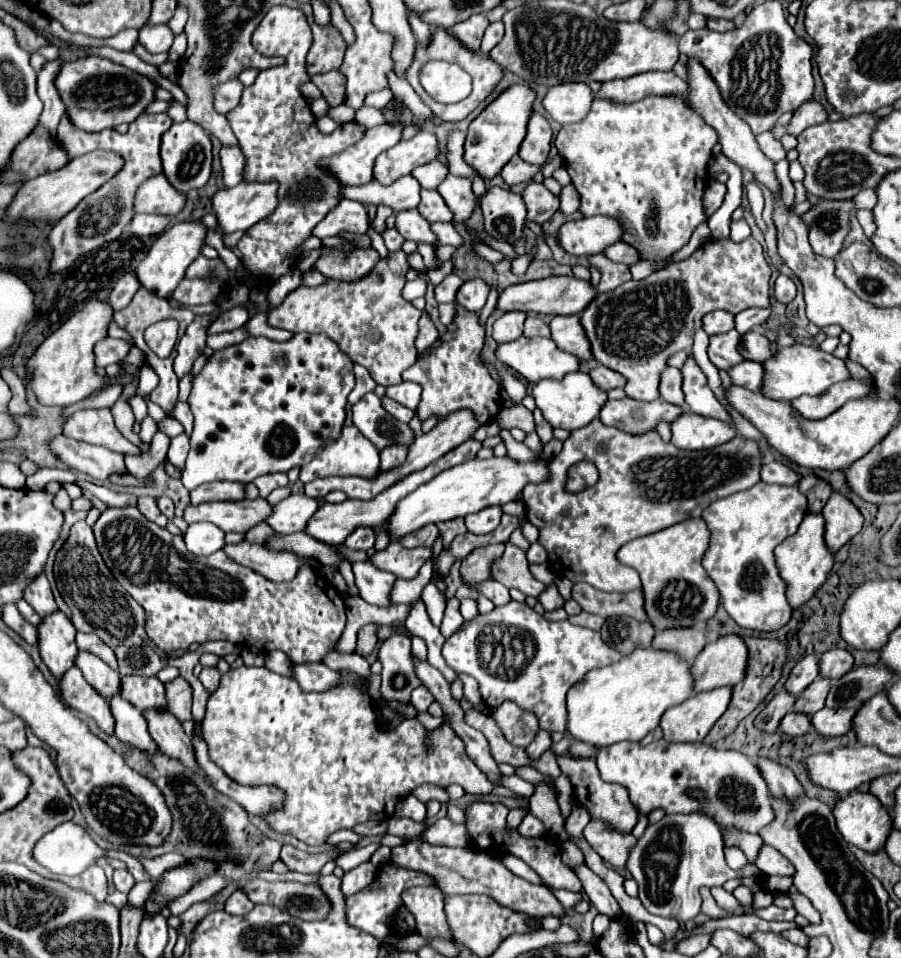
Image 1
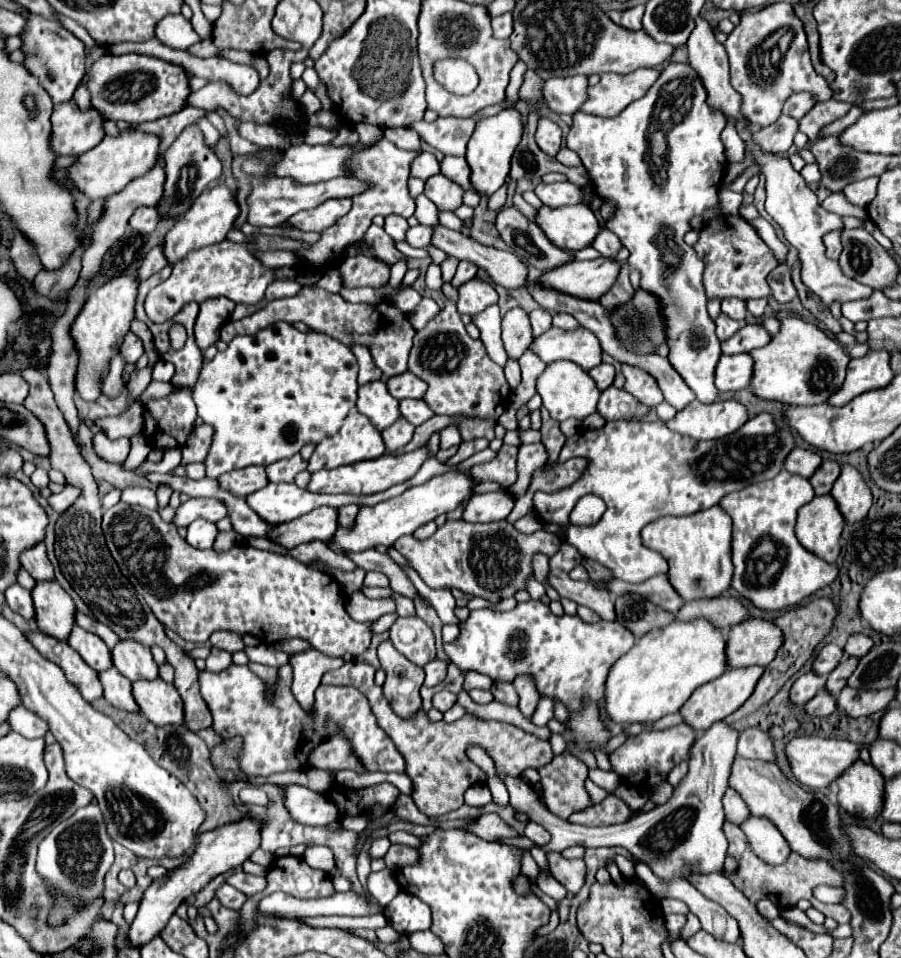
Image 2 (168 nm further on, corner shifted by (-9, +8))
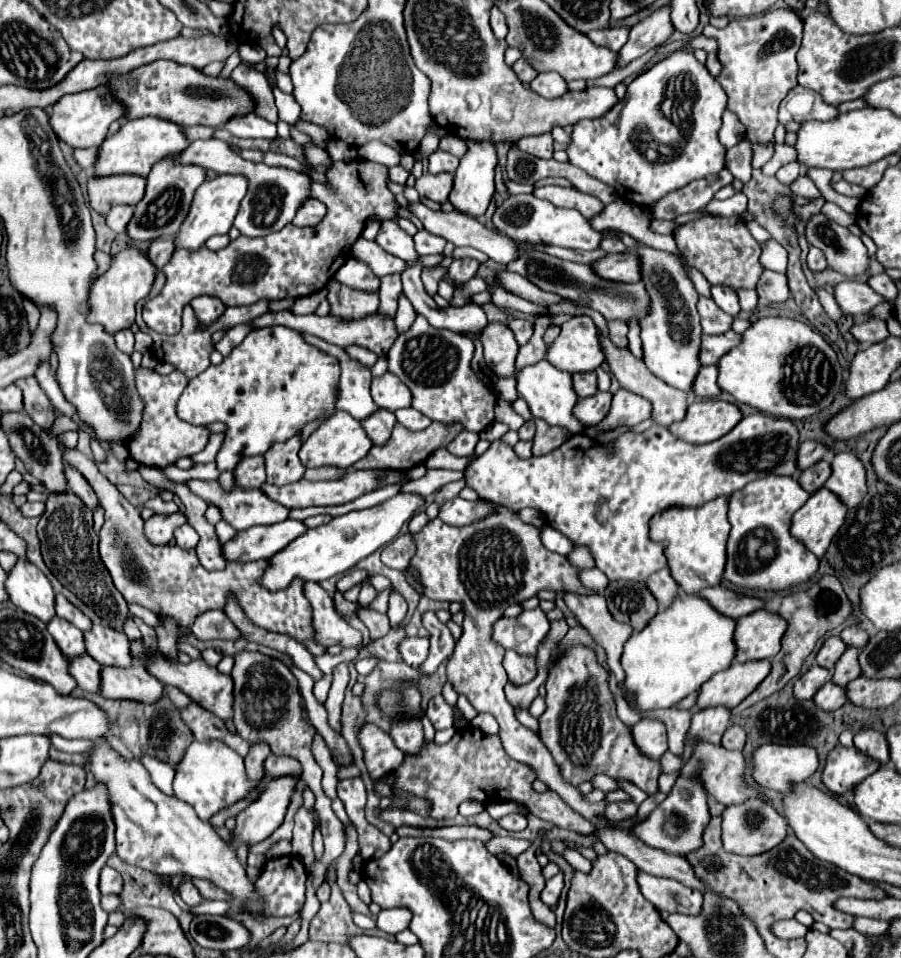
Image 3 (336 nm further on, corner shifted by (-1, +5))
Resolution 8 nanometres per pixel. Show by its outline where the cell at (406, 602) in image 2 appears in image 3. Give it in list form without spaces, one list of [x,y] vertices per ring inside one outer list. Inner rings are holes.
[[[365,579],[365,581],[363,581],[363,585],[361,585],[361,595],[359,595],[359,599],[357,599],[357,601],[359,601],[359,605],[369,605],[375,597],[377,597],[375,587]]]

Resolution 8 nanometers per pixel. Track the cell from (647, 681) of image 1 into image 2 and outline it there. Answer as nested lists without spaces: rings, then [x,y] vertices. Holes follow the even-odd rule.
[[[707,620],[671,622],[661,630],[651,630],[619,658],[605,682],[605,712],[617,724],[653,724],[667,714],[675,714],[695,688],[719,678],[727,670],[725,636]]]

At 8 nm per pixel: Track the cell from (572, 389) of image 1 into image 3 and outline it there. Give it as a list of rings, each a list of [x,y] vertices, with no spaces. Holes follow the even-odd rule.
[[[541,359],[537,365],[527,365],[517,373],[517,393],[527,401],[535,419],[543,419],[549,425],[565,427],[571,433],[581,433],[585,429],[571,413],[571,409],[577,403],[577,393],[573,391],[571,375],[567,371],[557,369],[547,359]]]

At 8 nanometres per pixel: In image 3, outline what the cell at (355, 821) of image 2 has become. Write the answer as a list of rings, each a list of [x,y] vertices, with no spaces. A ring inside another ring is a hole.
[[[239,651],[233,655],[233,659],[235,659],[235,665],[231,671],[231,677],[233,677],[233,723],[235,723],[237,733],[249,743],[263,741],[263,743],[271,745],[271,751],[275,755],[295,757],[305,769],[303,781],[311,787],[311,791],[315,795],[313,809],[317,811],[317,815],[321,819],[319,829],[321,829],[323,839],[325,839],[325,853],[323,853],[321,861],[315,861],[311,865],[311,869],[307,869],[307,873],[309,873],[307,875],[307,897],[305,897],[305,907],[301,909],[301,917],[303,917],[301,927],[307,929],[311,917],[319,909],[319,899],[315,893],[317,893],[319,885],[327,879],[329,865],[345,849],[343,823],[335,817],[335,813],[331,809],[331,799],[321,789],[321,767],[317,765],[317,761],[311,753],[315,727],[303,719],[303,699],[301,699],[295,675],[289,671],[289,667],[285,663],[281,663],[279,659],[271,659],[263,653]]]

